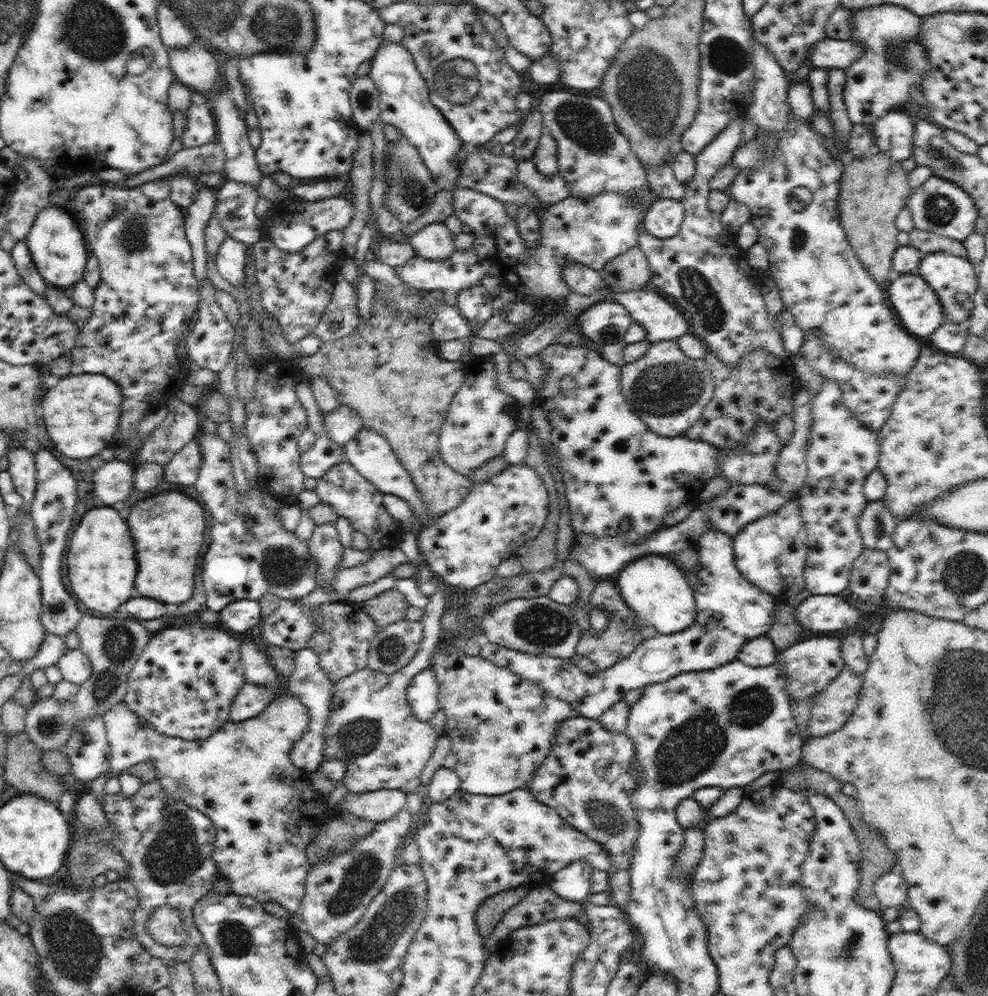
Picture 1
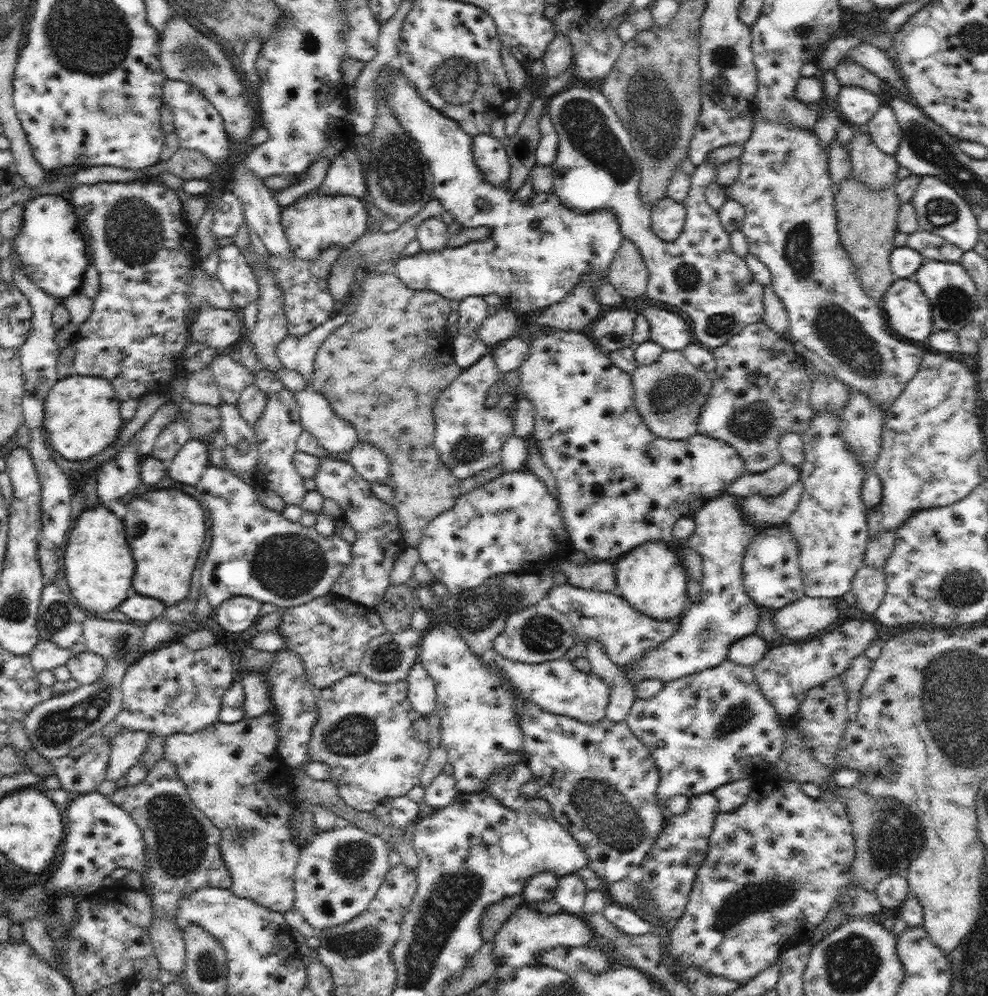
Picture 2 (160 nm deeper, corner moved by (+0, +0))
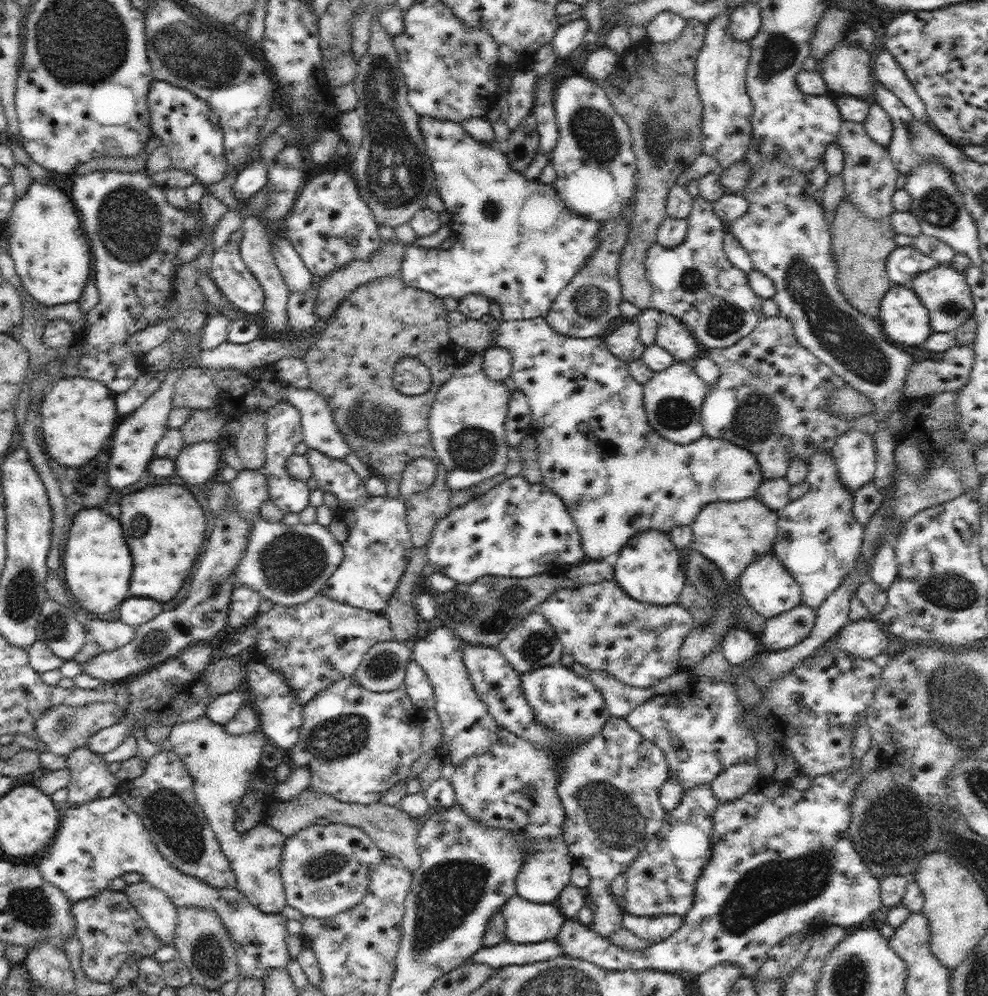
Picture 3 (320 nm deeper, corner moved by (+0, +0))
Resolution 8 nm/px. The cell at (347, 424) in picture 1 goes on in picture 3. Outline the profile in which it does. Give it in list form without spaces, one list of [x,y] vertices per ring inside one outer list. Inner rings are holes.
[[[290,387],[284,392],[284,401],[300,412],[303,441],[308,448],[341,461],[352,451],[334,422],[332,409],[320,394],[310,388]]]

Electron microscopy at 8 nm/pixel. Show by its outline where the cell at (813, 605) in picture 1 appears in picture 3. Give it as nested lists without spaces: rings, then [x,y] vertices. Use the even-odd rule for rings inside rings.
[[[801,603],[764,622],[758,638],[768,650],[781,651],[793,647],[810,634],[815,618],[816,608]]]

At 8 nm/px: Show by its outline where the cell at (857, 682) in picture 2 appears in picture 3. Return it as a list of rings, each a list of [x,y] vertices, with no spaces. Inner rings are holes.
[[[861,720],[859,725],[854,731],[853,752],[854,760],[850,766],[846,766],[844,770],[836,772],[834,774],[824,774],[811,779],[810,790],[800,791],[790,784],[789,781],[778,781],[762,779],[751,790],[748,790],[744,796],[736,798],[736,800],[730,800],[724,804],[720,804],[713,814],[714,830],[711,836],[712,841],[712,860],[708,862],[708,866],[704,868],[700,880],[696,882],[696,890],[694,891],[694,902],[692,908],[688,911],[688,914],[683,916],[683,925],[672,936],[665,938],[664,940],[652,943],[647,949],[643,951],[629,951],[619,946],[616,946],[610,938],[600,936],[592,926],[584,926],[580,921],[575,918],[567,918],[562,928],[558,931],[555,940],[563,948],[563,954],[569,957],[579,958],[585,961],[593,962],[599,968],[612,971],[627,971],[628,969],[638,970],[656,970],[656,971],[682,971],[687,970],[694,974],[694,976],[700,973],[710,970],[716,965],[722,965],[724,963],[734,963],[739,966],[739,969],[745,974],[746,977],[754,977],[763,965],[765,958],[767,957],[768,950],[772,948],[777,942],[783,941],[784,938],[789,937],[792,934],[799,933],[800,931],[811,928],[816,932],[816,928],[822,928],[822,924],[828,922],[828,926],[842,925],[844,928],[854,928],[860,926],[868,916],[876,912],[882,905],[881,901],[881,888],[880,880],[874,878],[870,874],[867,866],[864,865],[864,860],[858,851],[854,848],[854,843],[849,836],[848,828],[852,822],[852,797],[856,793],[856,789],[859,788],[859,784],[864,779],[858,770],[860,761],[864,758],[866,752],[870,749],[870,732],[866,724]]]

